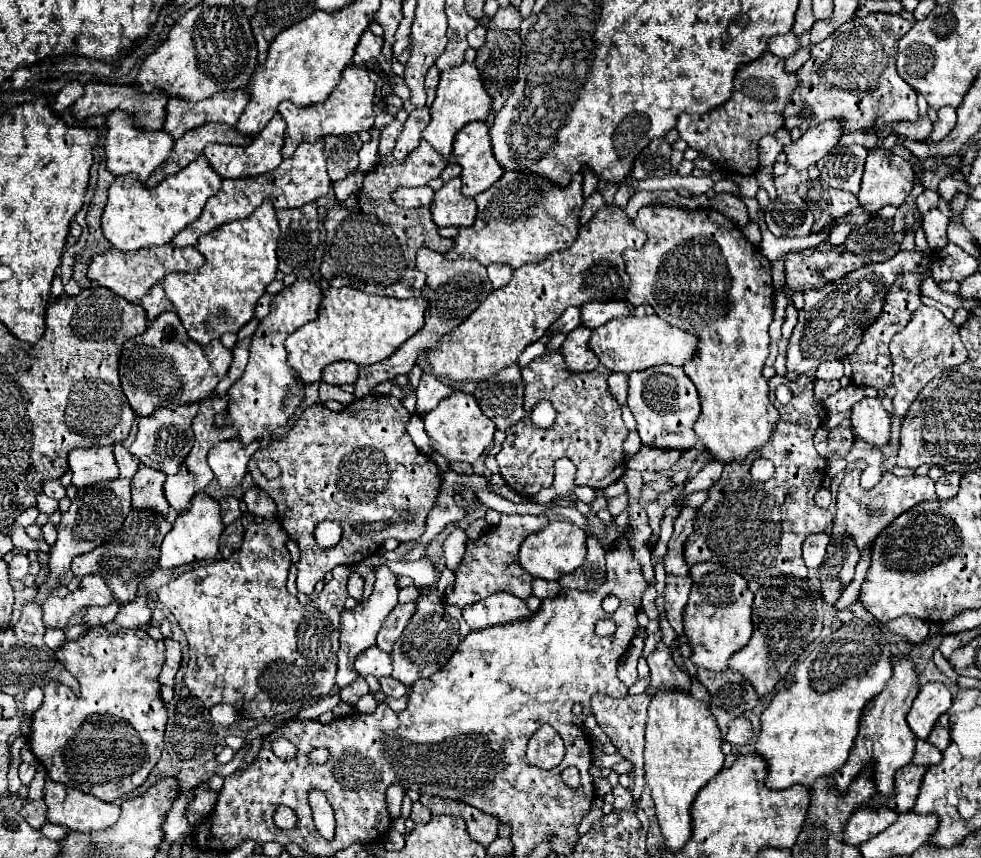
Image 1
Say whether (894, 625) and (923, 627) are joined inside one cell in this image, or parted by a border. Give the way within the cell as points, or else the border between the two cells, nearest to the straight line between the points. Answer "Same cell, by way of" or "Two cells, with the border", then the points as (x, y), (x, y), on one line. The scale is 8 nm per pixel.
Same cell, by way of (909, 628)

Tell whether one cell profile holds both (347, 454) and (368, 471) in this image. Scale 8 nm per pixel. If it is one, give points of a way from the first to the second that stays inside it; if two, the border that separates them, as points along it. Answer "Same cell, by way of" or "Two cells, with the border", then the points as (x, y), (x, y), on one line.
Same cell, by way of (353, 467)

